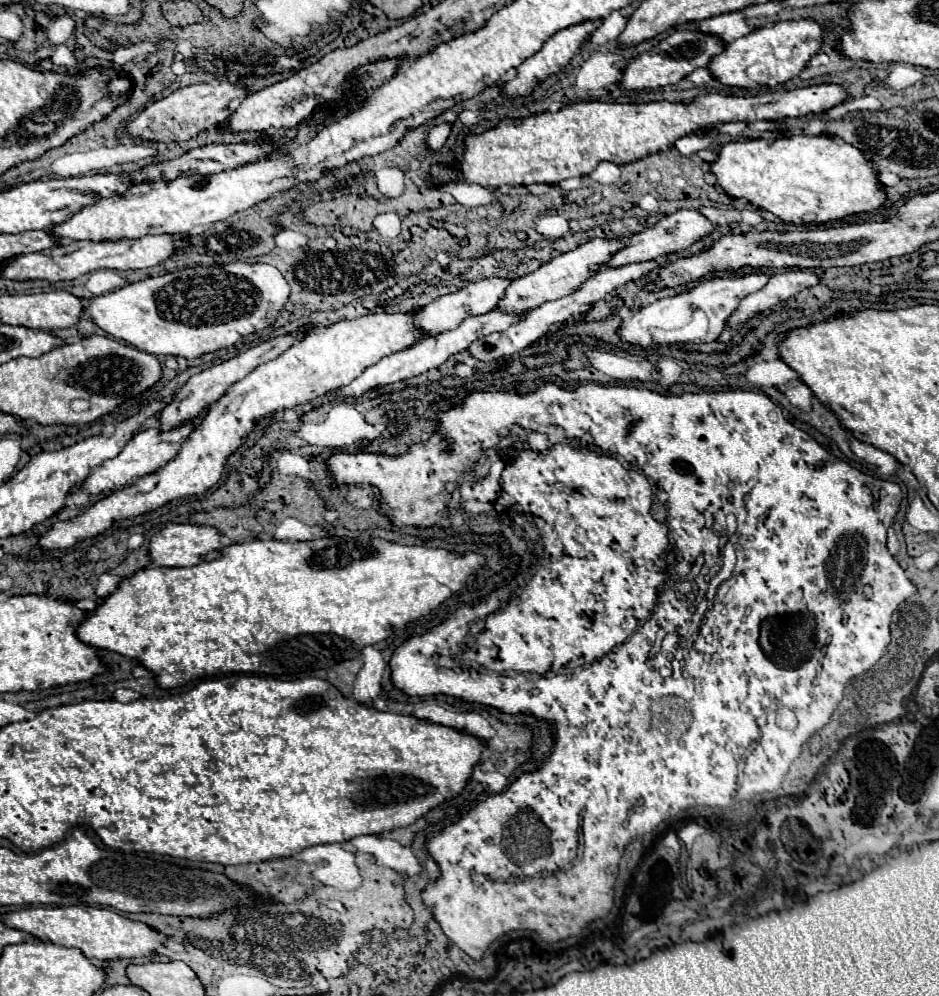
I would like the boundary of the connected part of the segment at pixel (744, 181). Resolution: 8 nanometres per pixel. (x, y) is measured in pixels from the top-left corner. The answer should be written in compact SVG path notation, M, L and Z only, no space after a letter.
M794 135L794 137L758 137L758 139L744 139L744 141L730 141L726 143L718 159L710 165L710 171L716 177L716 185L722 187L724 193L730 197L742 197L750 201L758 209L766 209L780 217L784 223L794 225L808 225L808 223L826 223L834 219L842 219L852 213L874 211L884 201L886 195L874 169L864 159L862 151L848 145L846 141L836 141L834 137L822 135Z

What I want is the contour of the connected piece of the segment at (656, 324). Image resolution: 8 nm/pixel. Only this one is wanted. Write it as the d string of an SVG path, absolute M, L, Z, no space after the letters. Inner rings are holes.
M748 273L748 275L736 275L736 277L702 279L694 289L690 289L686 293L678 293L674 297L654 301L652 305L646 305L636 313L626 315L622 319L622 325L620 325L620 337L628 343L650 347L650 345L656 345L652 329L662 329L664 331L664 343L716 341L716 337L720 337L720 333L724 331L724 321L728 321L728 317L736 311L736 305L740 305L740 301L744 297L760 291L768 283L768 277L770 277L768 273ZM698 311L708 321L704 333L698 333Z

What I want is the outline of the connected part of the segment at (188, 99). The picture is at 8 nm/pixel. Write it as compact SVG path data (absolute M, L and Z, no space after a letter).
M212 81L212 83L196 83L174 91L172 95L152 103L146 107L136 119L132 119L126 129L146 141L188 141L196 137L200 131L218 127L228 119L228 113L234 113L242 101L248 97L250 87L244 83L230 83L230 81Z

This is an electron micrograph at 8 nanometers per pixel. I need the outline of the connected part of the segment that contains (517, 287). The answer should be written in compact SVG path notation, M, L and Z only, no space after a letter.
M594 237L592 241L580 245L580 249L572 249L568 253L562 253L562 255L550 259L548 263L540 265L534 273L528 273L524 277L512 281L512 285L506 291L506 297L498 303L498 309L520 313L526 309L534 309L546 301L566 297L568 293L580 289L580 285L588 277L592 277L592 273L598 273L600 269L596 269L596 265L600 265L600 261L604 261L604 257L612 257L612 253L616 253L616 249L620 249L620 245L624 245L624 241L628 241L628 237L608 237L608 239Z

